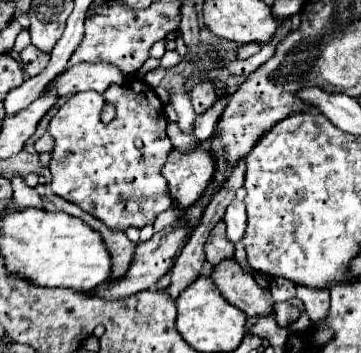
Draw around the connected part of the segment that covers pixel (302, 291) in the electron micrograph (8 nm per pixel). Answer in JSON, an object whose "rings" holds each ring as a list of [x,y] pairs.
{"rings":[[[296,286],[298,300],[304,304],[306,314],[314,324],[324,322],[330,310],[330,292],[328,290],[312,290],[306,286]]]}

